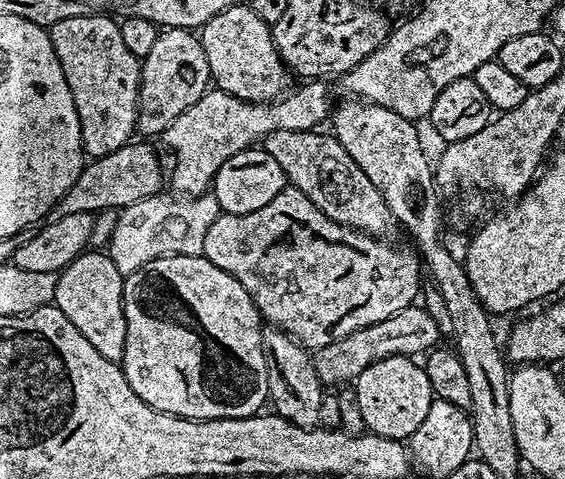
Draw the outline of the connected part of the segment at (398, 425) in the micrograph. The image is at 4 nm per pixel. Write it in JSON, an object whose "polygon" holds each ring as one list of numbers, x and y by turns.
{"polygon":[[385,357,374,361,361,371,353,386,357,407,361,409,366,428,378,437,406,442,421,427,433,400,431,384,426,368,418,360,409,357]]}

